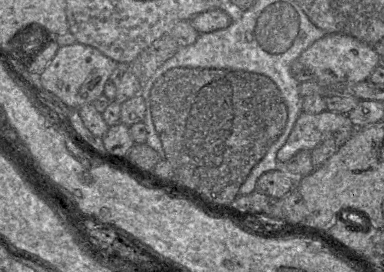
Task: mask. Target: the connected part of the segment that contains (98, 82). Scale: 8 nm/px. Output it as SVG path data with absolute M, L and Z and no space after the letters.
M76 42L58 48L40 74L40 79L43 87L56 95L68 108L78 109L85 104L91 104L103 94L105 83L116 70L117 64L94 47Z

